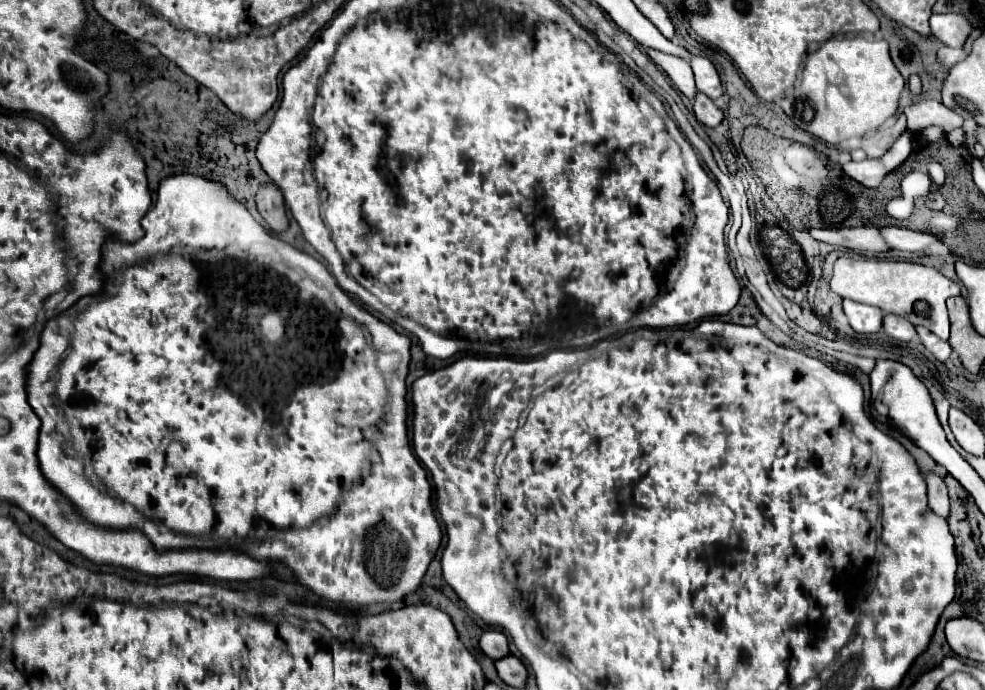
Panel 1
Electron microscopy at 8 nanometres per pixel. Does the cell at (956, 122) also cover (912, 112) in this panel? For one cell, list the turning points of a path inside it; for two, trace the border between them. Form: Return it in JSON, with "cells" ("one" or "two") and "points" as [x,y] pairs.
{"cells":"one","points":[[934,113]]}

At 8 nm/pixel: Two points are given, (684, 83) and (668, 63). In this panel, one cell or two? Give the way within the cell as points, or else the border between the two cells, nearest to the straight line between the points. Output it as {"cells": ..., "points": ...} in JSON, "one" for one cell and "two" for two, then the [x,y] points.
{"cells":"one","points":[[677,73]]}

